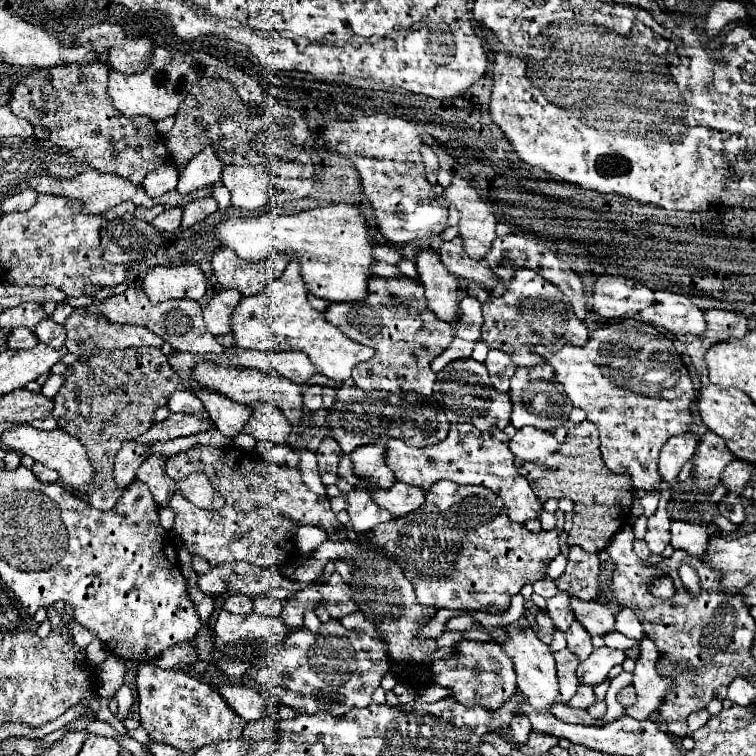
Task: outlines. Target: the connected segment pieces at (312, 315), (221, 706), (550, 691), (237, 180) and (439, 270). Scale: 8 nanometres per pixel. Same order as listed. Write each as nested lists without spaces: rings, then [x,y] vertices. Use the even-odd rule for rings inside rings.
[[[289,261],[281,277],[271,281],[263,293],[255,297],[243,297],[231,317],[231,331],[235,335],[235,345],[255,351],[285,351],[299,349],[307,353],[317,373],[331,381],[347,381],[351,369],[373,357],[373,349],[351,341],[337,327],[327,323],[319,311],[315,311],[307,301],[305,283],[299,273],[299,263]]]
[[[139,663],[137,691],[141,727],[149,733],[151,741],[159,741],[181,751],[197,751],[203,745],[237,739],[243,733],[245,721],[231,707],[227,707],[225,699],[215,689],[185,671],[159,669],[153,663]]]
[[[519,617],[517,621],[509,623],[505,629],[507,629],[507,641],[503,641],[499,645],[503,647],[503,651],[513,661],[513,667],[515,667],[515,673],[517,673],[517,689],[523,695],[527,695],[529,703],[535,709],[549,711],[549,707],[555,703],[555,695],[559,693],[557,675],[555,675],[555,659],[553,659],[553,653],[551,653],[549,645],[545,645],[543,641],[537,639],[535,631],[531,629],[531,625],[525,617]]]
[[[223,163],[221,181],[231,193],[233,207],[253,211],[267,203],[267,189],[271,185],[271,177],[253,165]]]
[[[429,249],[421,251],[415,261],[419,283],[425,287],[425,297],[427,297],[427,307],[447,323],[453,323],[457,319],[457,309],[459,309],[459,283],[457,277],[451,275],[439,255]]]

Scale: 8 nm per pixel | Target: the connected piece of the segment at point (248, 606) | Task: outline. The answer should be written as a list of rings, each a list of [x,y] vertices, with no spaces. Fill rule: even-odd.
[[[241,593],[229,595],[227,601],[225,601],[225,605],[223,605],[223,609],[231,611],[235,615],[249,615],[253,611],[253,601],[249,597],[241,595]]]

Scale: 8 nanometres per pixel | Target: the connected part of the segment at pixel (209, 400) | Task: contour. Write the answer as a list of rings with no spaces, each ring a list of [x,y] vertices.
[[[197,391],[195,395],[207,407],[215,427],[229,439],[237,437],[243,431],[245,421],[251,417],[251,407],[243,407],[233,399],[223,399],[223,395],[211,395],[211,391]]]

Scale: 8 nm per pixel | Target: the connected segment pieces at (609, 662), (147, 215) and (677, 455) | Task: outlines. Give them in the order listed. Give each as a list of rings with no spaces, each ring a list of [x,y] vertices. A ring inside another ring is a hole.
[[[599,647],[593,649],[593,653],[579,663],[577,667],[577,677],[579,683],[595,687],[599,683],[603,683],[607,679],[607,673],[615,667],[621,665],[625,661],[625,653],[617,651],[617,649],[609,649],[609,647]]]
[[[155,205],[155,207],[151,207],[151,209],[147,209],[147,207],[137,207],[135,209],[135,217],[137,219],[141,219],[141,221],[153,221],[159,213],[163,213],[163,205]]]
[[[687,431],[687,435],[673,435],[659,455],[661,479],[665,479],[669,483],[675,481],[683,463],[693,457],[697,443],[699,443],[699,439],[691,431]]]

